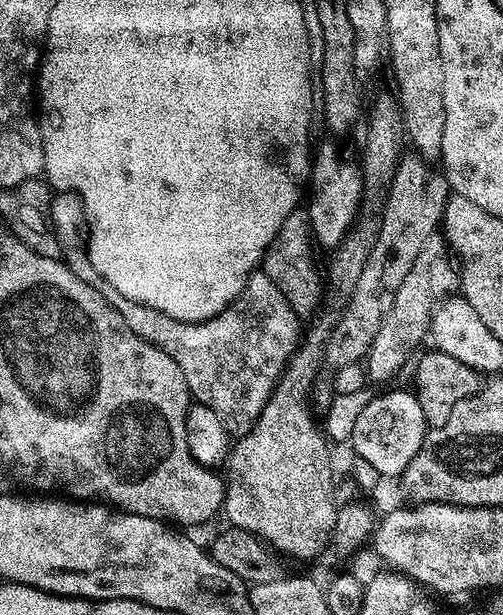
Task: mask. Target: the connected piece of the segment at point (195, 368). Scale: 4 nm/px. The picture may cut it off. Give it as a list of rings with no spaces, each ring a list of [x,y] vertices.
[[[55,193],[50,203],[50,220],[68,269],[80,276],[88,288],[96,288],[96,292],[100,292],[100,296],[120,312],[124,324],[128,324],[136,336],[148,340],[160,348],[160,352],[176,360],[176,368],[180,368],[184,376],[189,397],[195,403],[212,408],[231,435],[238,436],[249,430],[277,385],[287,359],[299,346],[300,318],[282,295],[282,290],[276,288],[266,274],[255,272],[250,275],[238,298],[218,314],[199,322],[176,320],[172,316],[164,316],[164,312],[156,308],[148,308],[148,304],[120,296],[120,292],[116,292],[116,288],[112,288],[112,284],[92,268],[84,245],[84,215],[77,194]]]

